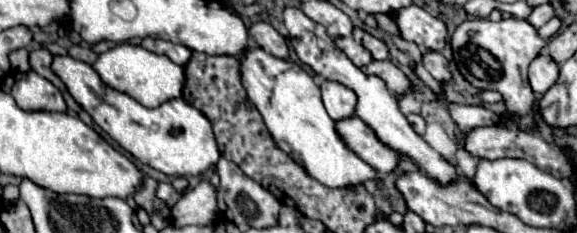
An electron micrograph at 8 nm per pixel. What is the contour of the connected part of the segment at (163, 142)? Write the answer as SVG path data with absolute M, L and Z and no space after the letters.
M55 56L51 70L61 78L69 94L83 106L83 110L89 112L115 142L119 142L143 164L149 164L167 176L197 176L215 166L221 158L211 122L183 98L169 100L157 108L145 108L131 96L103 84L93 66L71 56Z

